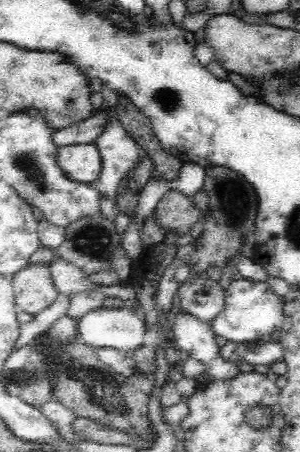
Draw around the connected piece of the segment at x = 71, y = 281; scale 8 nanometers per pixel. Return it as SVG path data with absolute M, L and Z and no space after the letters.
M56 257L48 265L55 288L62 293L72 293L72 296L83 292L97 292L95 285L89 284L84 271L68 261Z

